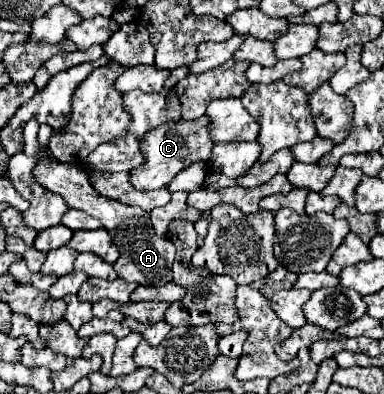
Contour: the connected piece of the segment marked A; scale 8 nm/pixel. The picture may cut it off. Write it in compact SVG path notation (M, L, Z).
M52 161L46 165L36 165L34 177L48 191L60 193L70 209L82 209L84 213L96 217L102 223L102 227L112 235L114 245L118 245L118 251L120 251L120 257L114 263L114 269L120 279L136 281L146 287L162 287L168 281L172 281L172 263L174 263L174 255L176 255L176 245L168 237L156 235L156 231L150 225L148 211L98 195L98 191L90 185L88 173L72 163Z

